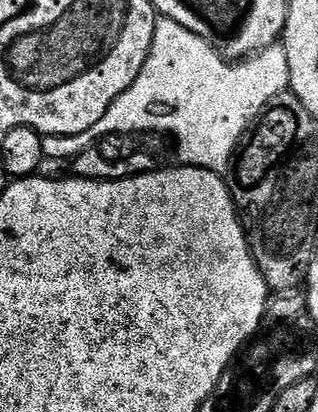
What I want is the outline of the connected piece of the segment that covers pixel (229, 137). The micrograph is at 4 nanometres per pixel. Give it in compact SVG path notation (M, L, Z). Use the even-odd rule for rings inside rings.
M157 17L154 28L154 44L150 44L150 56L146 56L146 64L142 64L142 72L138 72L138 80L110 104L106 116L94 124L94 128L86 128L81 134L48 136L44 141L44 157L65 158L71 160L82 153L88 146L97 145L109 136L141 136L140 134L169 134L176 141L176 154L186 166L197 166L203 170L227 171L232 162L232 153L240 137L248 131L252 121L274 100L274 96L285 93L289 89L290 64L286 60L283 45L277 44L266 48L261 54L251 58L229 61L220 55L209 42L202 40L190 28L182 28L178 20Z

